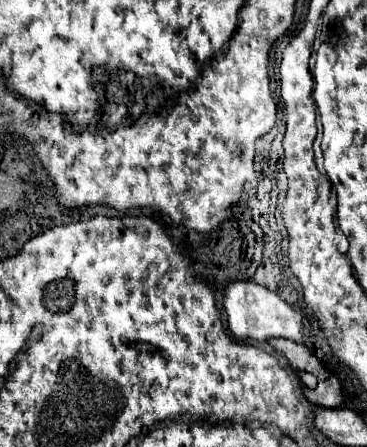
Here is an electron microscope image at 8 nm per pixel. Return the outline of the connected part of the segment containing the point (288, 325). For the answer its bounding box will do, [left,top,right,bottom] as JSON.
[224,281,304,343]

